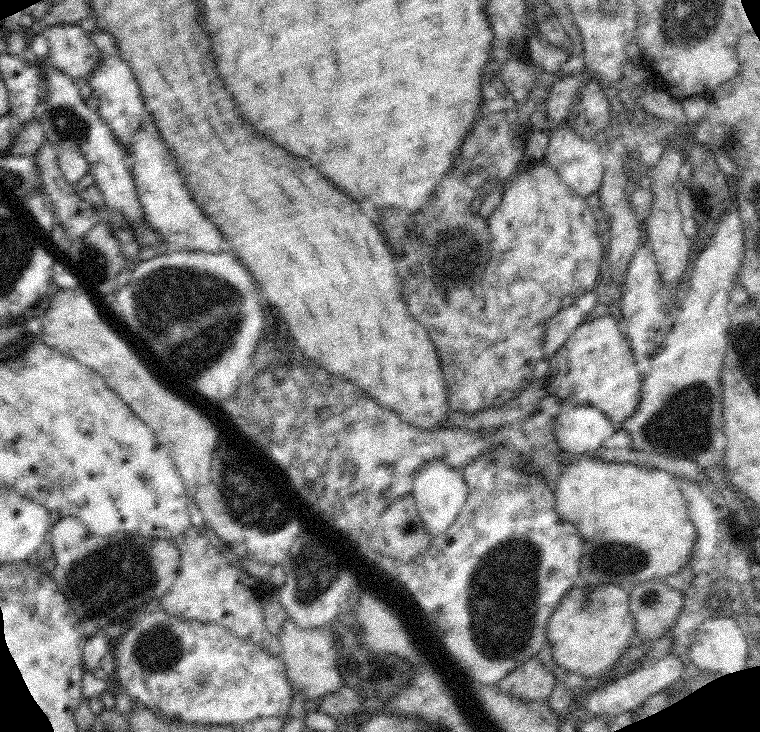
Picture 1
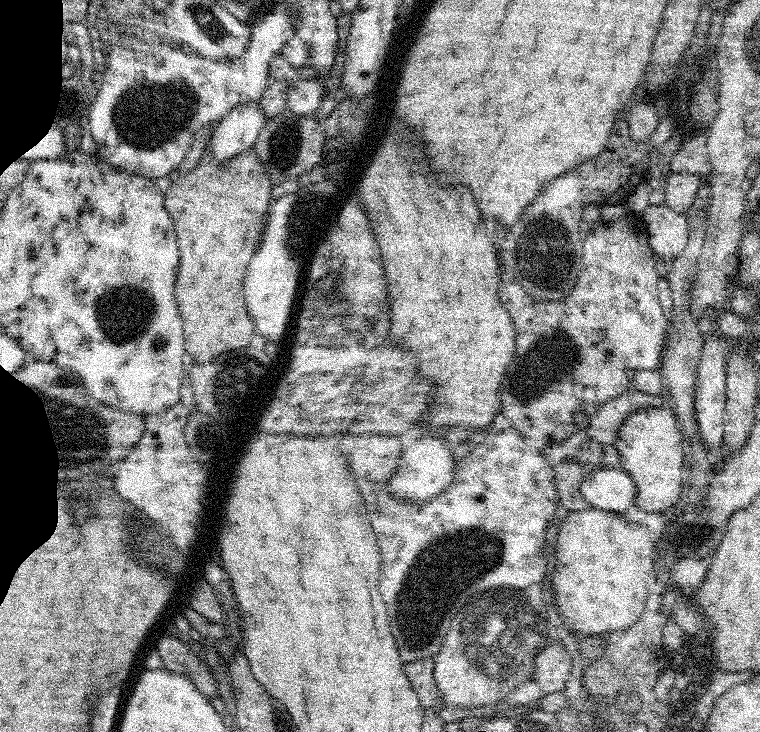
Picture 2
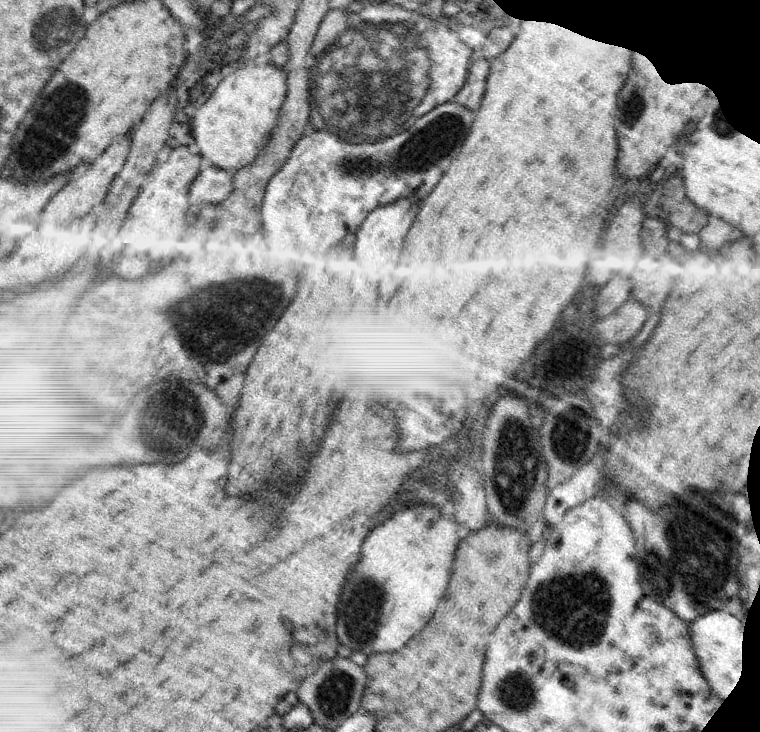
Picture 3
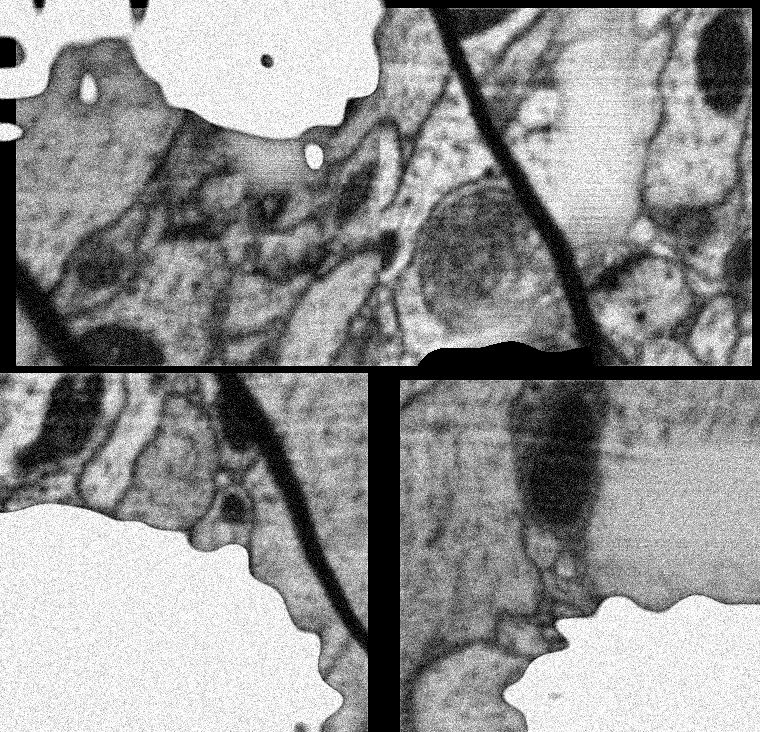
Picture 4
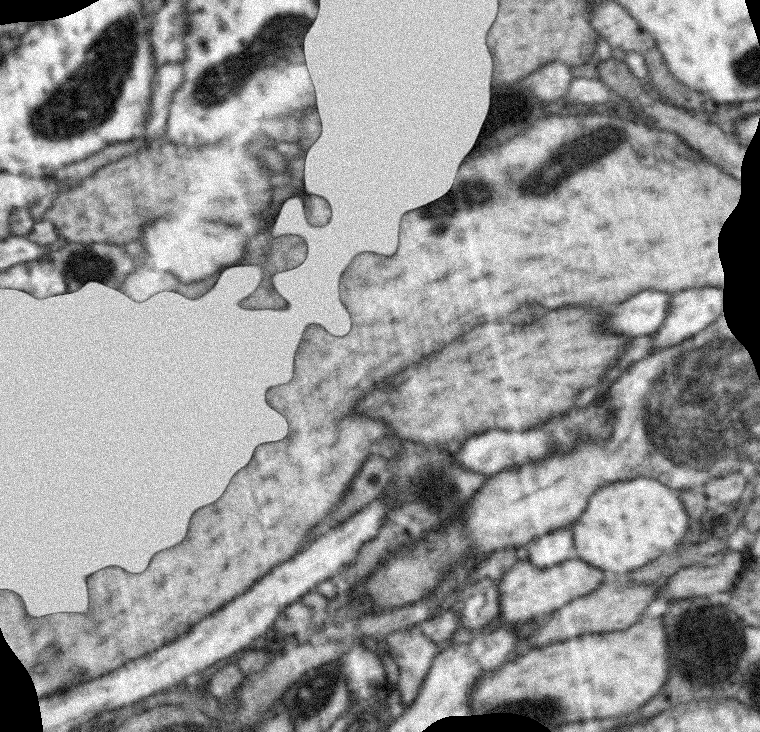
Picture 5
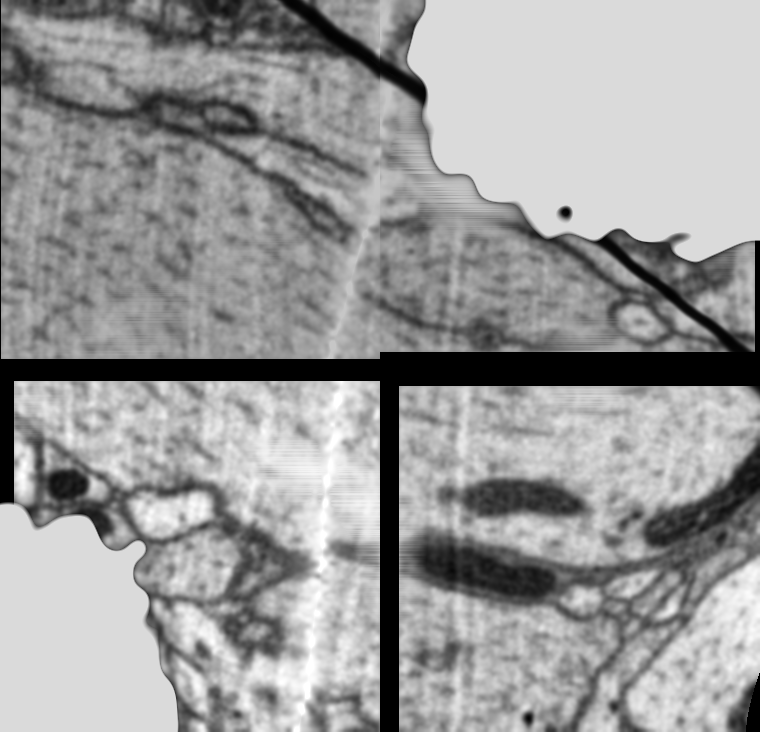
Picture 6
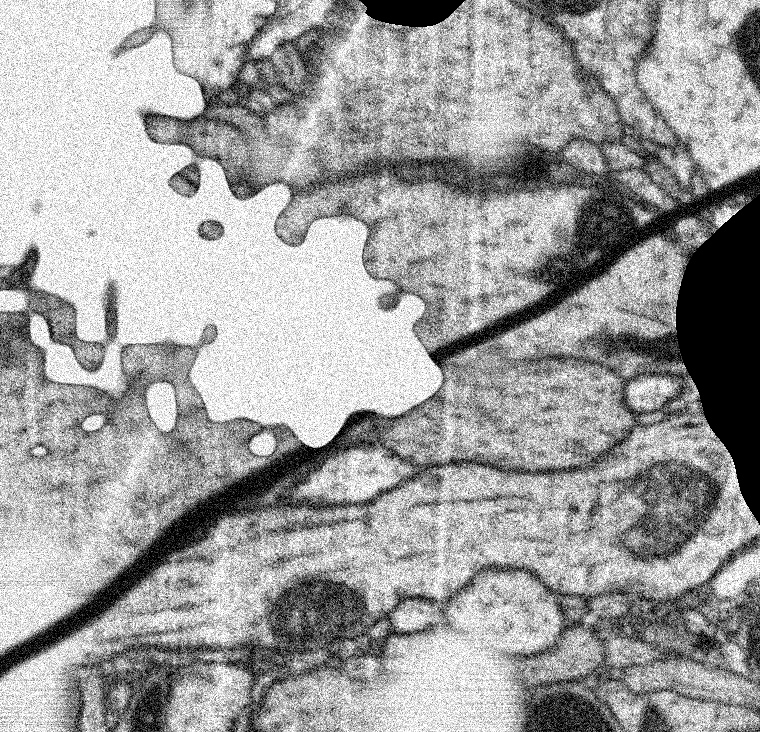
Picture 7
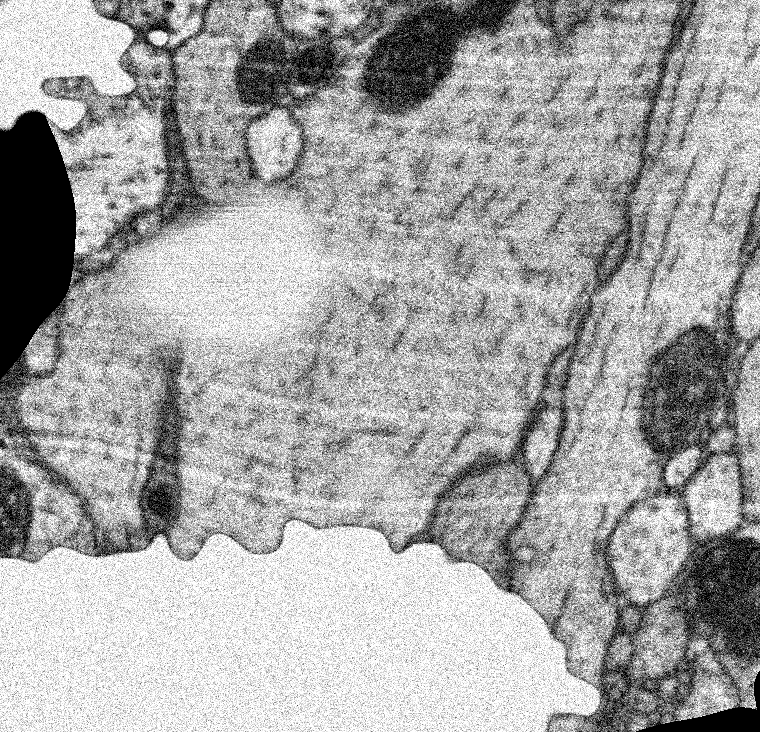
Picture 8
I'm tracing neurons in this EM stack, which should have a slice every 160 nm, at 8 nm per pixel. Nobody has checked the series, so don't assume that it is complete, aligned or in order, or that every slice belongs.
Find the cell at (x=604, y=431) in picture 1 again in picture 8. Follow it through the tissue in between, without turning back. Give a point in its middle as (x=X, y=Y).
(x=682, y=467)

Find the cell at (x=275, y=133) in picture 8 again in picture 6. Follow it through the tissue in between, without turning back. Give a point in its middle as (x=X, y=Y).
(x=168, y=516)

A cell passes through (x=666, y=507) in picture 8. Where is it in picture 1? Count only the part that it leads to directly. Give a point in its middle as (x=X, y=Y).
(x=632, y=516)

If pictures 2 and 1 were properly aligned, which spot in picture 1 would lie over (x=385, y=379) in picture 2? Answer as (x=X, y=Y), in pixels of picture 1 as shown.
(x=354, y=454)

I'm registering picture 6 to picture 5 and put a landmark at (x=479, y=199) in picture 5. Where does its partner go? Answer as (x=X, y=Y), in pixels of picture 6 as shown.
(x=476, y=491)

